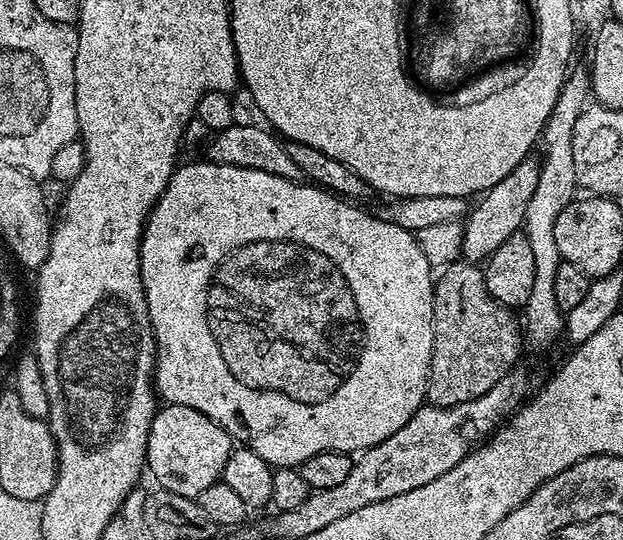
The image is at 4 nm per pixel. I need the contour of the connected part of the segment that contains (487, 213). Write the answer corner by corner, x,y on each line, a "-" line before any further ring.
526,158
523,162
519,162
519,166
515,166
515,170
511,170
511,174
507,174
507,178
503,178
503,182
499,182
484,193
476,201
478,204
472,205
461,234
461,256
466,261
488,260
491,254
495,254
495,250
499,250
499,246
503,246
503,242
507,242
507,238
511,238
511,234
518,232
524,225
527,202
531,202
531,194
535,194
540,169
540,159

